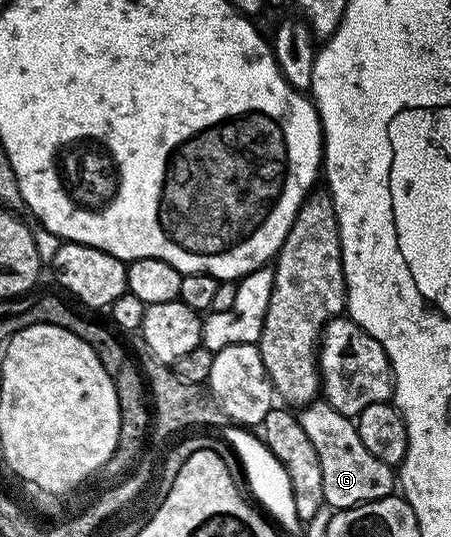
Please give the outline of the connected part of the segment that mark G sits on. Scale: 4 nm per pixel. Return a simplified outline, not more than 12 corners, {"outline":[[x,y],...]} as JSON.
{"outline":[[323,400],[298,417],[334,511],[393,497],[393,467]]}

